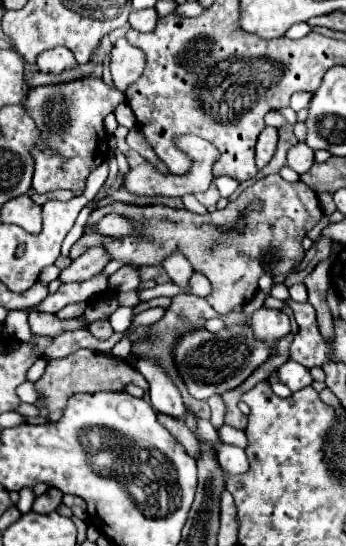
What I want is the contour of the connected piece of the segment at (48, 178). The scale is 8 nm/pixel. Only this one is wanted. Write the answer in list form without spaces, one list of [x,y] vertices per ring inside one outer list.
[[[86,76],[80,80],[64,84],[48,84],[28,88],[24,110],[36,122],[44,134],[46,146],[52,154],[38,154],[38,148],[32,150],[34,156],[34,176],[32,188],[38,194],[50,190],[72,190],[82,192],[88,174],[100,166],[108,156],[108,134],[104,128],[104,116],[116,110],[124,102],[124,94],[114,86],[104,84],[98,76]]]

